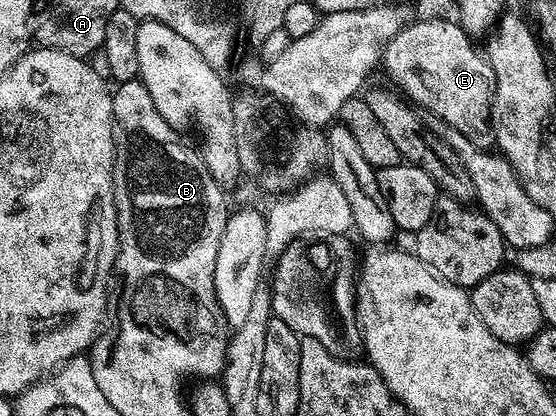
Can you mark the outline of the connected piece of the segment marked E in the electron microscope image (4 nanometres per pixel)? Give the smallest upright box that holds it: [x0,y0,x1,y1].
[381,19,495,148]

